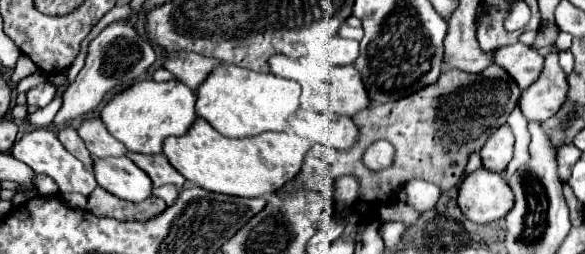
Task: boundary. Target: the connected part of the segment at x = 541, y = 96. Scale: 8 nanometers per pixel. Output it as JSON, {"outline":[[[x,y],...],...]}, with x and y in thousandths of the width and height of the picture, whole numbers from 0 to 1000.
{"outline":[[[942,205],[932,220],[932,268],[928,291],[908,346],[894,354],[887,386],[891,449],[904,480],[928,480],[942,465],[956,417],[966,402],[969,378],[969,315],[966,283],[956,260],[952,205]]]}

